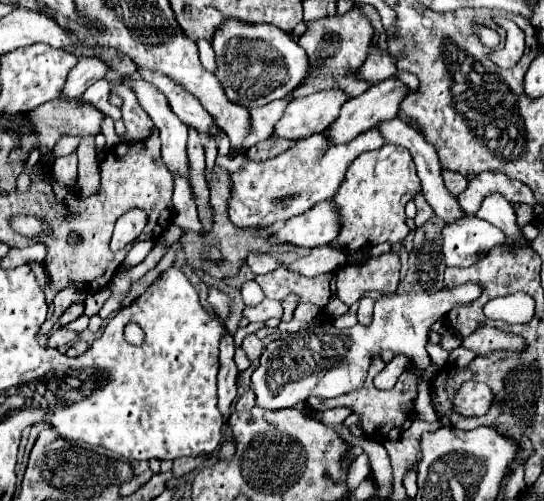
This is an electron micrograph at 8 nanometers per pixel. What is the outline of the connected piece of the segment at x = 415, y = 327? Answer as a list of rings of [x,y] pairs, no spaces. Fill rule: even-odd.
[[[466,283],[450,291],[442,289],[438,293],[386,295],[376,303],[374,319],[370,325],[356,323],[348,329],[336,329],[332,323],[324,323],[296,331],[288,337],[274,339],[266,345],[260,363],[252,373],[256,403],[264,409],[284,409],[294,407],[296,403],[304,403],[312,395],[330,399],[360,389],[372,357],[382,351],[406,355],[410,363],[416,365],[424,373],[424,379],[430,383],[440,371],[438,367],[434,367],[426,351],[428,331],[432,323],[442,319],[454,305],[470,303],[478,295],[478,283]]]

